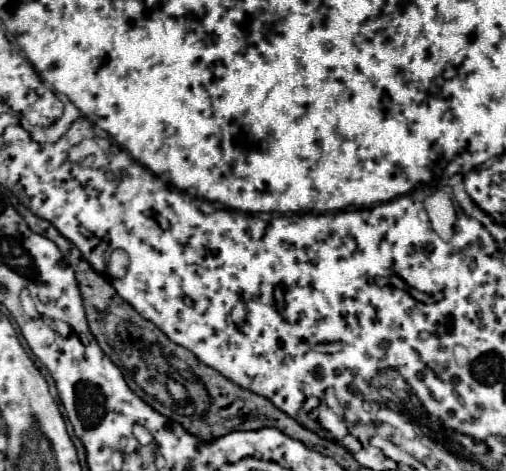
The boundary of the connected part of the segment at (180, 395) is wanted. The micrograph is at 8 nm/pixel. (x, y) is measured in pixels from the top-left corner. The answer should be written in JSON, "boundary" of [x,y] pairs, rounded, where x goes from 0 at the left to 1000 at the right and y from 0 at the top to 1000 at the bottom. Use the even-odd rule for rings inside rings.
{"boundary":[[[330,805],[330,826],[334,826],[334,834],[342,839],[342,847],[350,856],[370,856],[370,830],[358,813],[346,813],[342,805]]]}

